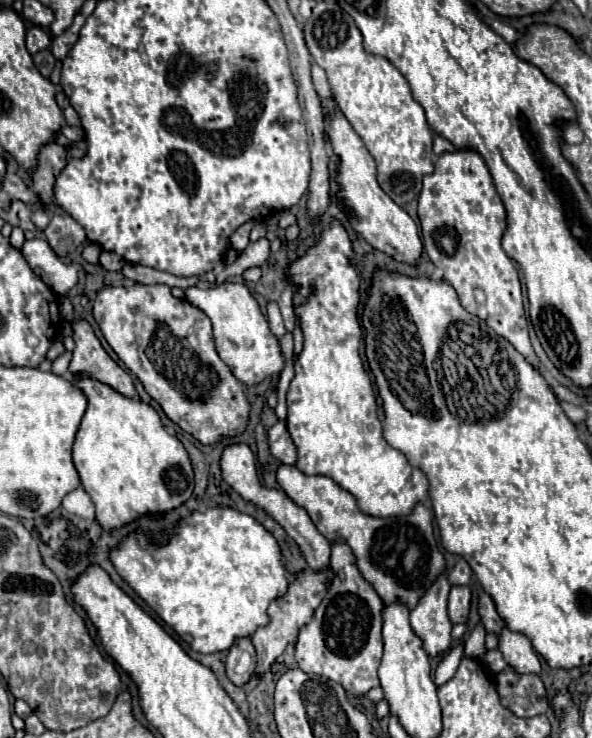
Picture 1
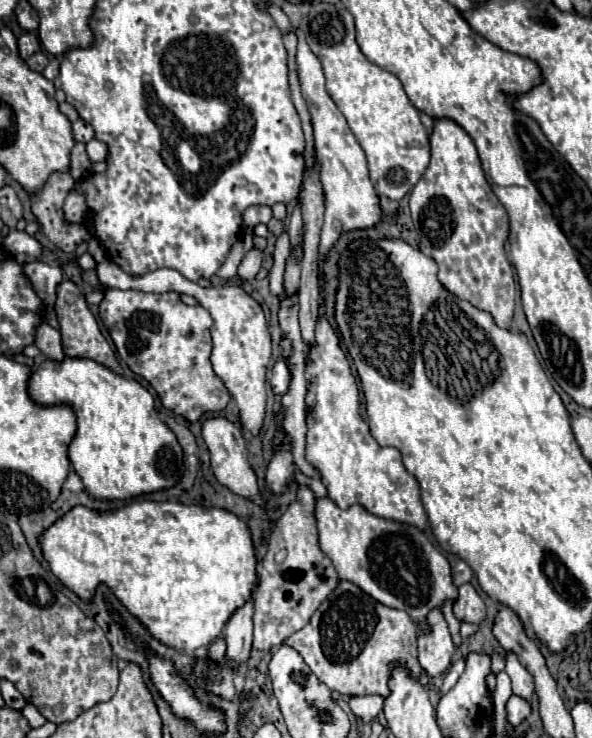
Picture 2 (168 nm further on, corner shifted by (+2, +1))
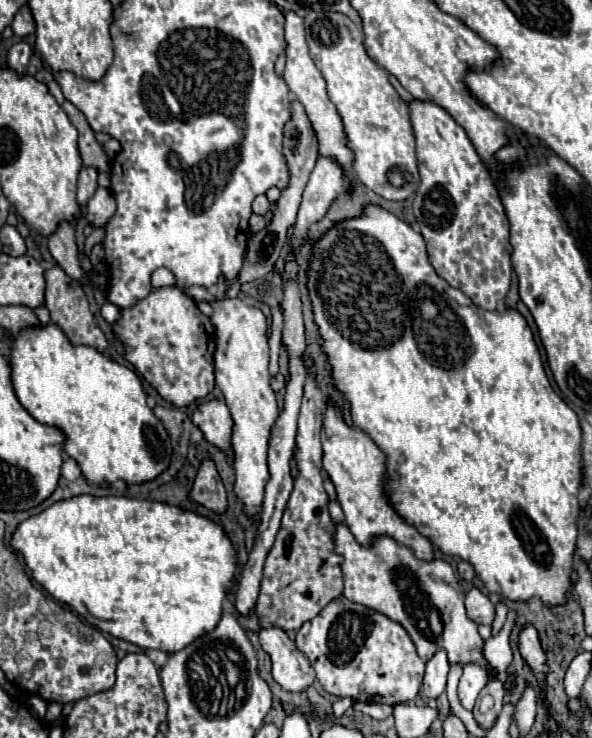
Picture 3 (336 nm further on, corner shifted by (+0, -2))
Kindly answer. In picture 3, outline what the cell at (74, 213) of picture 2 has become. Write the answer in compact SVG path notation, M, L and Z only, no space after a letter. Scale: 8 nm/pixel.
M83 167L79 173L79 183L77 183L77 203L79 207L85 207L87 201L93 197L97 187L97 169L93 167Z

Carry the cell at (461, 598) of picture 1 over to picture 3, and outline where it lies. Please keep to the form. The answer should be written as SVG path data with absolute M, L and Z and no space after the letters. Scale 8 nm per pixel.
M477 587L467 591L467 595L465 595L465 609L467 609L467 617L471 621L475 621L475 623L479 623L479 625L491 625L493 623L495 607Z

